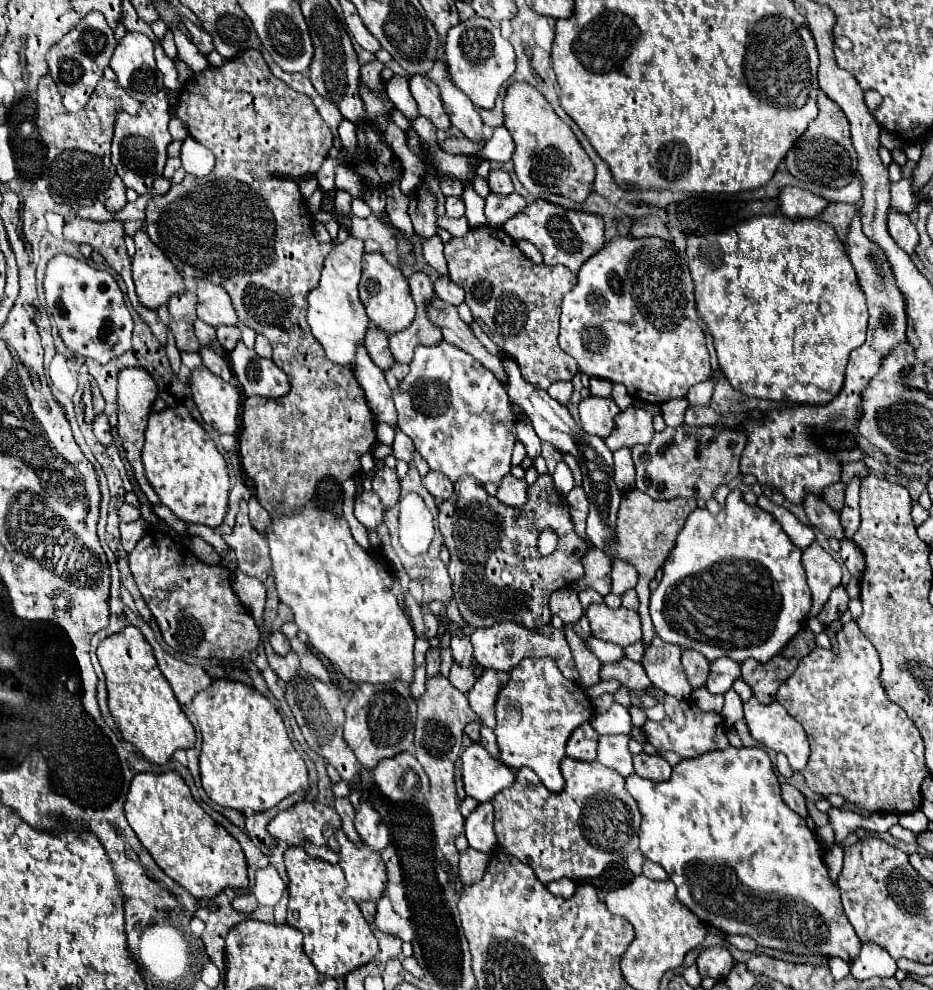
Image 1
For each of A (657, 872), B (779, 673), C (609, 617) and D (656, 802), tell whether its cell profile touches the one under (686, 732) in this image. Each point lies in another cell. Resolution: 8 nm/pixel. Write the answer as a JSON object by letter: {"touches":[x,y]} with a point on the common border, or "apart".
{"A":"apart","B":"apart","C":"apart","D":{"touches":[705,752]}}

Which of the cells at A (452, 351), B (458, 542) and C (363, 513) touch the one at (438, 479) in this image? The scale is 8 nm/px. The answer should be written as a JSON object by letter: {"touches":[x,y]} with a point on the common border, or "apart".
{"A":{"touches":[443,474]},"B":{"touches":[450,496]},"C":"apart"}

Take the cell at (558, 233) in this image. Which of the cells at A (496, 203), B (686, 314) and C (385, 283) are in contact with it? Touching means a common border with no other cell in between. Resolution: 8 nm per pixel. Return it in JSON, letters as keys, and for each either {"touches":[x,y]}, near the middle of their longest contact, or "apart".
{"A":{"touches":[514,216]},"B":{"touches":[591,257]},"C":"apart"}

